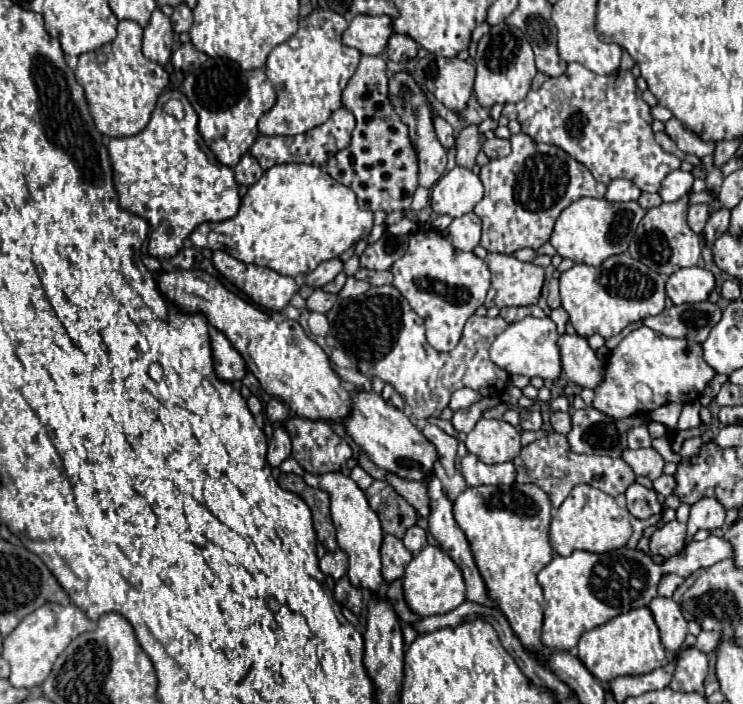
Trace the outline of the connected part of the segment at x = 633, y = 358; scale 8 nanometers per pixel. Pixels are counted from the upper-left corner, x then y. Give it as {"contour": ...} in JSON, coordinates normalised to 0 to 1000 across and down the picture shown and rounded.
{"contour":[[[873,464],[849,470],[820,504],[812,541],[801,550],[798,578],[828,595],[868,589],[898,572],[935,572],[962,527],[949,516],[938,484],[903,482]]]}

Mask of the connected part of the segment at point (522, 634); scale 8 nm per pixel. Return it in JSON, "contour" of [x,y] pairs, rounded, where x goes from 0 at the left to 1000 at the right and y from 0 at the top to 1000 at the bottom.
{"contour":[[[715,686],[629,692],[612,709],[610,729],[634,774],[655,839],[682,876],[690,899],[707,922],[739,930],[742,922],[728,913],[731,839],[723,828],[723,814],[744,794],[744,780],[739,774],[742,712],[736,700]]]}

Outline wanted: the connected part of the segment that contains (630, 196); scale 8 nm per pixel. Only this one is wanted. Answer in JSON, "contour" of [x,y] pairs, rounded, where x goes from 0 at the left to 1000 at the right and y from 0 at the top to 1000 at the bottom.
{"contour":[[[828,254],[820,260],[814,283],[817,286],[857,286],[863,277],[860,266],[844,254]]]}

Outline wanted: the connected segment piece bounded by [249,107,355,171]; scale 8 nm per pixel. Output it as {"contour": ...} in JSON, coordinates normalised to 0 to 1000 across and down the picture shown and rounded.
{"contour":[[[464,152],[454,155],[445,169],[424,183],[416,186],[416,200],[413,200],[413,189],[405,192],[394,192],[394,195],[362,195],[362,192],[349,192],[346,200],[338,209],[338,220],[349,229],[349,234],[359,243],[367,234],[381,234],[381,232],[424,232],[427,237],[440,234],[440,229],[456,214],[464,212],[472,203],[472,189],[478,183],[478,166],[472,158],[467,158]]]}

